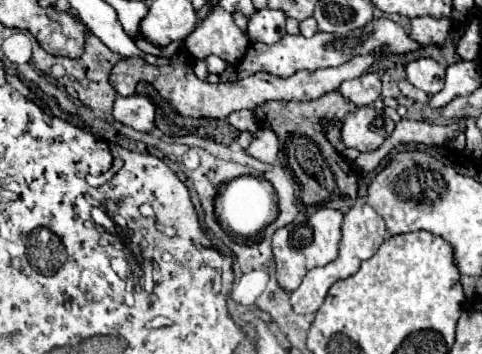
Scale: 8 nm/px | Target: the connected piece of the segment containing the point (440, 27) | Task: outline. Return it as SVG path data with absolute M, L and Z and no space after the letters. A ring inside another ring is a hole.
M432 16L412 18L412 30L414 30L414 36L410 32L410 38L414 38L418 44L442 46L450 30L450 20L436 20Z

